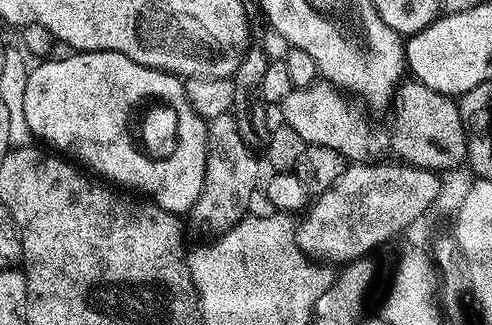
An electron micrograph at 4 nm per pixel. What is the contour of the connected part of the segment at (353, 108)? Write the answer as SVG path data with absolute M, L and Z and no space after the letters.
M318 79L311 83L311 87L293 88L291 95L283 99L279 106L280 120L287 127L292 127L306 145L318 145L319 147L331 147L331 151L339 151L350 162L357 163L370 149L377 153L381 149L381 141L373 137L369 141L369 121L365 113L360 109L358 98L350 95L332 82Z

